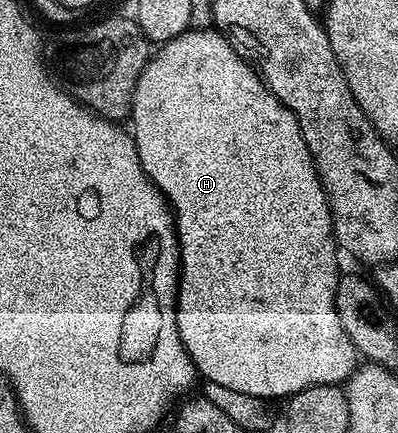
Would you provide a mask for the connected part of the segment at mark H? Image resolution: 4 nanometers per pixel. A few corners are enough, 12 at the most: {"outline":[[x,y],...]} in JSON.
{"outline":[[215,28],[130,133],[176,220],[203,381],[340,386],[332,209],[298,120]]}

